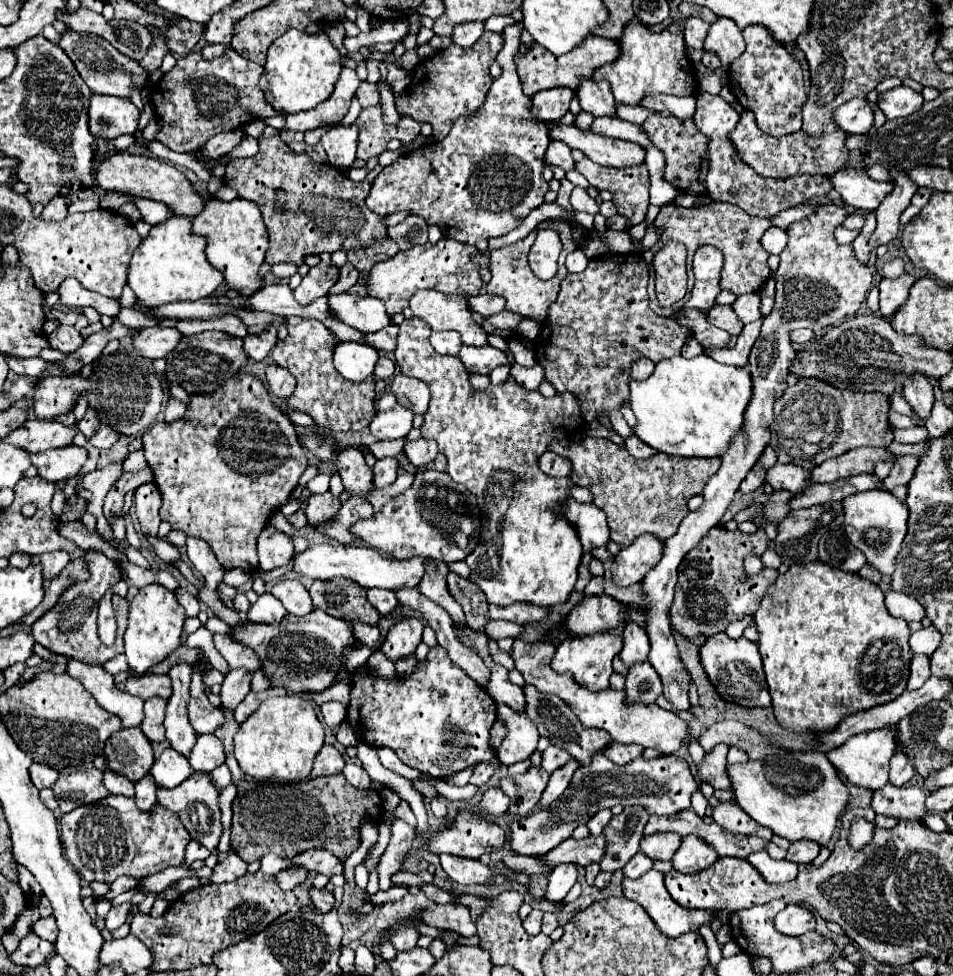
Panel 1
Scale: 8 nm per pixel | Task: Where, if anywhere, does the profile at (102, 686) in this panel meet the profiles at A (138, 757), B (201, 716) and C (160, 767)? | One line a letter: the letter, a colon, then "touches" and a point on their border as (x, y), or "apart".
A: touches (131, 727)
B: apart
C: apart

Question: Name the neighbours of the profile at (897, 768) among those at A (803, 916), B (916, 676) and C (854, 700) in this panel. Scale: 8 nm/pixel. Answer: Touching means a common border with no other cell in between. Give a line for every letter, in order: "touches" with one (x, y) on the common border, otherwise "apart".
A: apart
B: apart
C: apart

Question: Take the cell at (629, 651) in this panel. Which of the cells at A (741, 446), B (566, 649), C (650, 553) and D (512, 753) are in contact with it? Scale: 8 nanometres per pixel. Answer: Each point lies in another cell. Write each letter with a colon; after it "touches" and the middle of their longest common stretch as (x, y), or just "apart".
A: touches (650, 643)
B: touches (622, 641)
C: apart
D: apart

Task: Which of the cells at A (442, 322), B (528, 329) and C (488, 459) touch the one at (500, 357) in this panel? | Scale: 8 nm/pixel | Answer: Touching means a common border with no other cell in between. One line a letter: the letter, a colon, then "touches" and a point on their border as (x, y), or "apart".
A: touches (474, 344)
B: apart
C: touches (463, 364)

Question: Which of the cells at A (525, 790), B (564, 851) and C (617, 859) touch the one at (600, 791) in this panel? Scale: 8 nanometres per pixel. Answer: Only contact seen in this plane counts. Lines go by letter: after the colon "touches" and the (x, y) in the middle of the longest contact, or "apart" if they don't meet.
A: touches (524, 816)
B: touches (557, 846)
C: touches (631, 804)

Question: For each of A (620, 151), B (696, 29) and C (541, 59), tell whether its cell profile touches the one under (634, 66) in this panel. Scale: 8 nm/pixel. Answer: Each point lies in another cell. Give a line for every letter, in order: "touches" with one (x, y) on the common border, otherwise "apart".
A: apart
B: touches (682, 31)
C: touches (609, 62)

